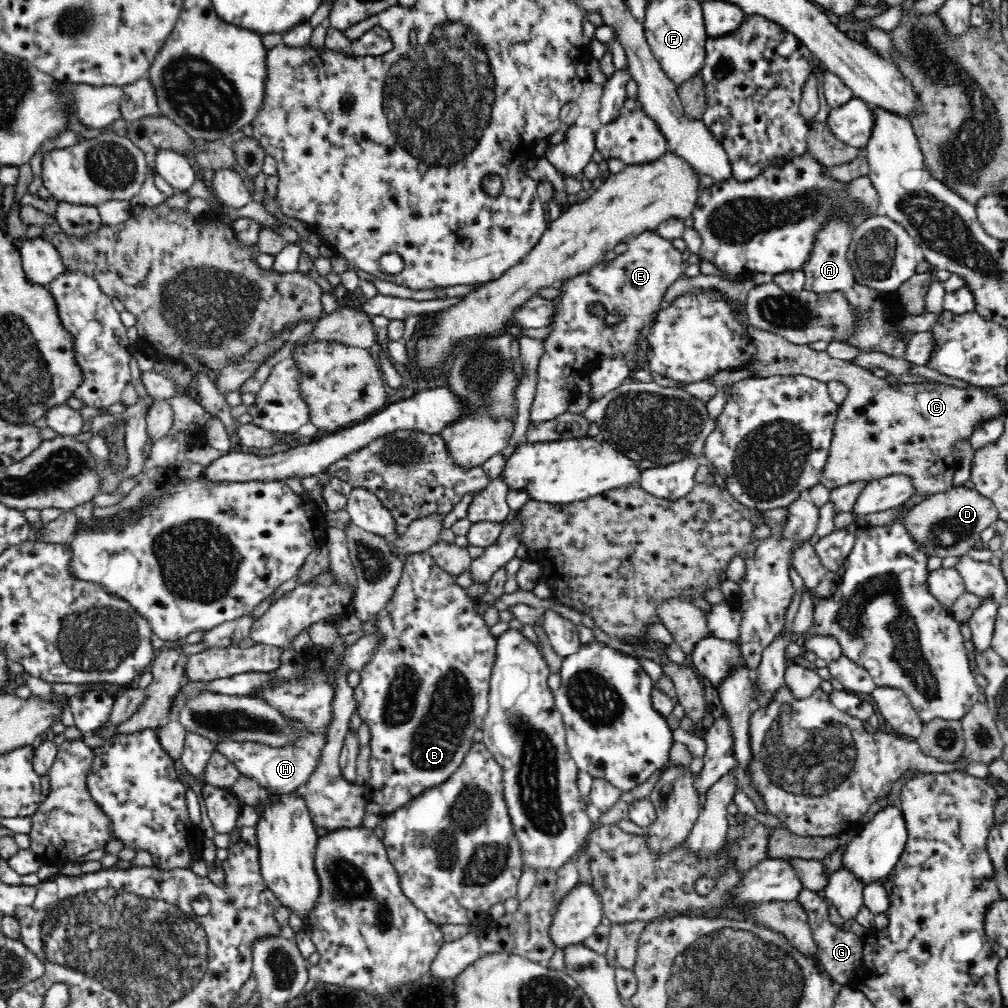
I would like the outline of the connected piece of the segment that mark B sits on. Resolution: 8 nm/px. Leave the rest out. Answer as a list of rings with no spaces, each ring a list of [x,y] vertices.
[[[428,552],[407,555],[403,561],[402,582],[398,582],[398,586],[394,588],[394,594],[392,594],[390,601],[370,619],[370,622],[374,622],[374,626],[376,626],[375,634],[379,634],[383,639],[376,645],[371,659],[359,672],[360,682],[353,688],[355,707],[360,718],[368,725],[371,735],[369,740],[371,776],[368,780],[370,790],[372,790],[370,798],[387,815],[408,804],[410,800],[416,798],[427,788],[442,784],[450,778],[458,766],[462,765],[464,757],[474,744],[474,733],[478,729],[482,729],[483,718],[489,709],[489,682],[496,658],[497,636],[490,633],[490,627],[486,625],[482,615],[476,611],[477,600],[470,598],[466,594],[466,590],[456,584],[457,578],[440,568]]]

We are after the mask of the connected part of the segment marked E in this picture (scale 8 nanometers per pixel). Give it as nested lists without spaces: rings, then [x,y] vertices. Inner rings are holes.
[[[655,231],[642,232],[642,234],[639,234],[630,240],[628,243],[628,251],[624,252],[624,254],[619,254],[616,258],[610,261],[604,260],[599,262],[597,265],[594,265],[592,268],[590,268],[589,271],[582,272],[581,275],[573,276],[568,280],[560,281],[559,286],[554,286],[554,288],[559,287],[561,293],[559,294],[559,297],[556,298],[557,303],[555,304],[553,323],[550,325],[550,334],[548,334],[546,338],[542,339],[544,354],[542,354],[540,357],[538,363],[536,393],[530,409],[530,422],[543,423],[566,413],[567,406],[580,392],[577,387],[578,379],[589,375],[592,369],[598,366],[598,362],[600,362],[600,360],[604,360],[604,358],[623,356],[623,359],[627,362],[627,365],[630,369],[634,368],[634,364],[639,364],[642,370],[647,369],[646,352],[648,352],[648,341],[646,341],[646,338],[648,336],[648,332],[650,332],[650,328],[652,328],[653,321],[655,320],[653,314],[655,314],[660,308],[660,302],[662,302],[662,298],[664,298],[666,290],[668,290],[668,288],[670,288],[670,286],[672,286],[672,284],[674,284],[674,282],[680,278],[680,275],[683,274],[682,262],[682,255],[673,246],[672,240],[666,240],[665,238],[658,236]],[[604,313],[617,314],[619,321],[610,327],[610,325],[606,323],[606,317],[604,317]]]

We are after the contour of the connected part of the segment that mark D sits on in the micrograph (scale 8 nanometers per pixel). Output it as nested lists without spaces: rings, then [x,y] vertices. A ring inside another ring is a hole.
[[[954,487],[946,492],[938,492],[914,505],[905,517],[908,533],[914,537],[920,549],[931,556],[962,556],[981,539],[986,528],[995,527],[999,515],[995,505],[975,489]]]

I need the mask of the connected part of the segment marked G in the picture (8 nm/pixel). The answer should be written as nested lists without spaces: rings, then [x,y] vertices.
[[[802,889],[796,898],[796,900],[802,905],[802,908],[806,911],[808,919],[808,928],[812,933],[812,939],[814,939],[814,945],[818,948],[820,953],[820,963],[824,967],[824,971],[828,973],[828,976],[833,980],[836,988],[842,988],[856,976],[858,972],[858,966],[862,966],[862,952],[864,952],[864,938],[856,936],[848,930],[836,927],[826,914],[830,909],[831,902],[820,895],[816,891],[810,891],[808,889]]]

